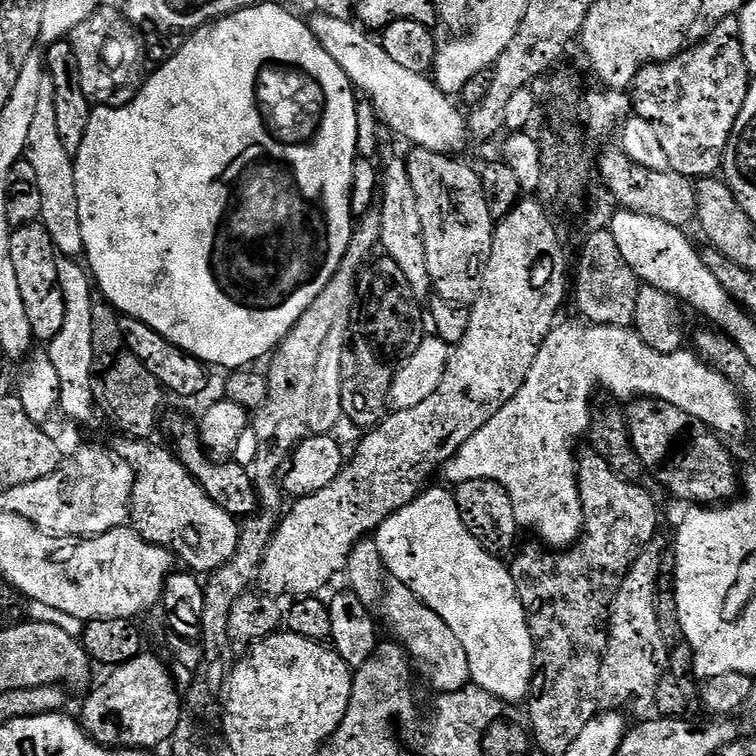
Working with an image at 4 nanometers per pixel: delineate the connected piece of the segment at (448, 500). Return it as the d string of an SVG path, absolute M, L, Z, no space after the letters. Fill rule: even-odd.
M447 487L431 488L421 491L412 503L386 518L386 522L376 529L374 539L387 575L410 586L423 604L430 606L430 610L434 610L434 614L454 630L458 642L462 642L466 650L466 658L470 658L471 683L475 687L494 694L499 700L527 701L536 666L536 647L514 586L511 567L501 557L490 555L472 537L470 530L466 530L462 514L458 514L455 495Z

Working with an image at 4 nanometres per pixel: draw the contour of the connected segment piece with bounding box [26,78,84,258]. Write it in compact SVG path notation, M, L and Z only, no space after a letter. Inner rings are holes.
M45 78L42 82L42 94L38 98L38 111L34 113L34 122L30 125L30 142L26 159L34 166L34 174L38 174L38 187L42 193L42 214L39 223L50 234L57 253L64 258L80 258L84 256L82 242L82 218L78 218L78 186L74 182L73 153L62 146L62 138L58 135L58 114L54 110L54 86Z

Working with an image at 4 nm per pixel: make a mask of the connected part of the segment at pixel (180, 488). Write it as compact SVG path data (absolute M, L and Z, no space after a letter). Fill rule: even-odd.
M131 438L123 441L125 444L118 448L119 455L128 461L128 464L132 468L133 475L136 476L136 481L132 487L132 510L130 513L130 524L134 531L137 532L147 544L157 544L159 548L167 548L169 552L173 553L177 561L180 560L185 569L193 574L211 574L217 572L223 564L230 562L234 558L234 552L238 550L238 538L240 537L241 525L238 523L237 517L232 516L226 510L222 510L222 506L218 506L213 500L211 500L207 494L204 493L204 488L201 486L200 481L194 479L191 472L176 459L175 455L171 451L168 452L164 448L151 448L151 443L143 440L133 440Z

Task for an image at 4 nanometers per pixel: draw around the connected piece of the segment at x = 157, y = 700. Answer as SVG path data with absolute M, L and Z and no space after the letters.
M141 654L138 658L134 658L130 662L125 664L117 664L111 669L112 672L88 697L84 700L84 709L78 713L78 719L85 732L88 733L92 739L97 740L99 744L104 744L107 748L143 748L145 750L151 750L151 748L156 748L159 744L167 745L173 734L178 730L180 721L182 719L182 713L180 713L180 700L182 704L182 692L176 689L176 680L172 677L172 672L159 660L156 656L148 656L149 654Z

